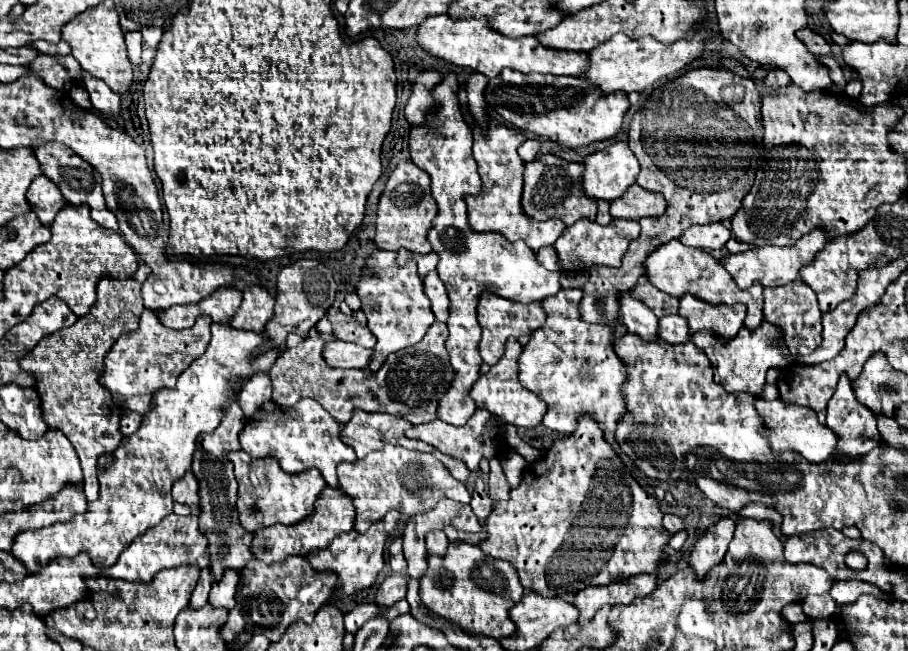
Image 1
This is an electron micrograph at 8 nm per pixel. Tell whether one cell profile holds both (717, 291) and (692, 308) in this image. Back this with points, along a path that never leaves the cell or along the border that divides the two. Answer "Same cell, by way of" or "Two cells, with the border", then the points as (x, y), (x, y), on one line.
Two cells, with the border (679, 300), (684, 295), (689, 295), (713, 306), (744, 304), (747, 309), (747, 315), (745, 316), (743, 326)

